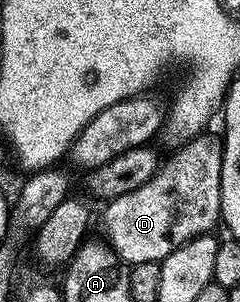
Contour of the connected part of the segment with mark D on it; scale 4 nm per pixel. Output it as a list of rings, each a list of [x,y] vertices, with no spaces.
[[[196,134],[168,161],[161,163],[148,181],[116,199],[109,199],[104,212],[107,241],[125,265],[161,261],[195,236],[213,231],[220,214],[220,183],[224,141],[219,135]]]

